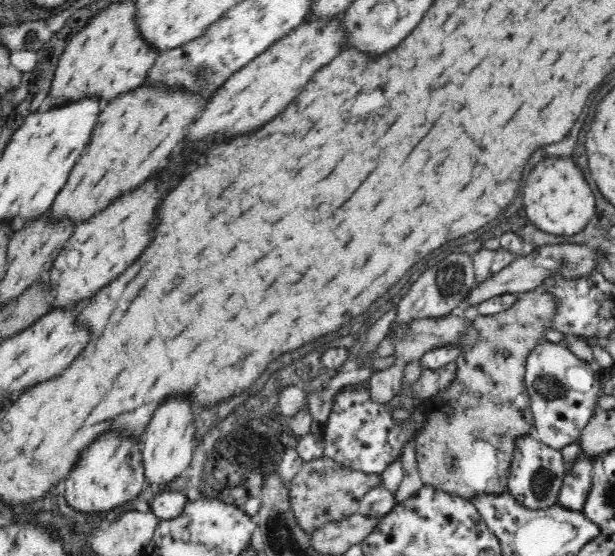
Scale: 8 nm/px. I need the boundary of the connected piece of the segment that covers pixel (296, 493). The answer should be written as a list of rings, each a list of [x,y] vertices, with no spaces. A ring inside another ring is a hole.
[[[321,457],[302,463],[298,473],[289,483],[290,506],[295,514],[297,523],[308,534],[312,534],[322,525],[338,522],[358,513],[359,500],[371,489],[381,486],[381,476],[353,471],[343,467],[334,459]]]

